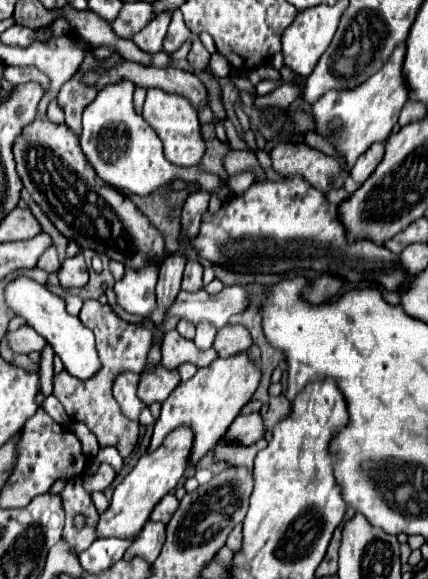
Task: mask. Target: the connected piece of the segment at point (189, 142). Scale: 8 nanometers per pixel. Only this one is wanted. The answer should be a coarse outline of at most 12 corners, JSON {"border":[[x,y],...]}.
{"border":[[149,88],[147,124],[175,166],[197,166],[205,140],[191,102]]}

